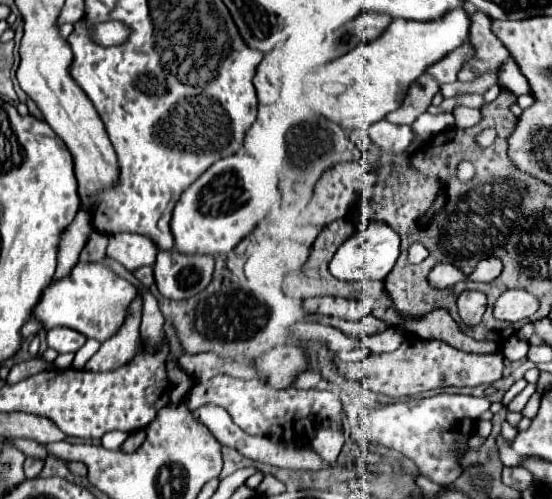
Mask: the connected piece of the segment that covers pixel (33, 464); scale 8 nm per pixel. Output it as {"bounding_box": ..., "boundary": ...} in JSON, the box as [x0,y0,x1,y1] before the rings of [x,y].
{"bounding_box":[24,458,44,478],"boundary":[[[26,458],[26,462],[24,462],[24,472],[26,472],[26,478],[36,478],[40,472],[42,472],[42,468],[44,468],[44,460],[40,460],[40,458]]]}

